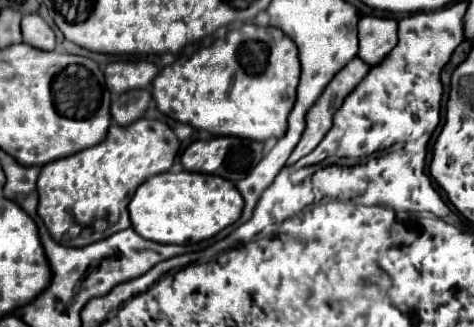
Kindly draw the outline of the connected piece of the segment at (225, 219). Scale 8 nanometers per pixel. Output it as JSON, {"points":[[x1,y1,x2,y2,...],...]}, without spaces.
{"points":[[160,173,144,181,130,205,130,221,132,229,158,243,172,243,172,245,186,245,186,243,200,243,204,239,214,237,228,225,236,223,242,215,244,199,238,193,236,185,218,177,218,175,204,175,204,173]]}

